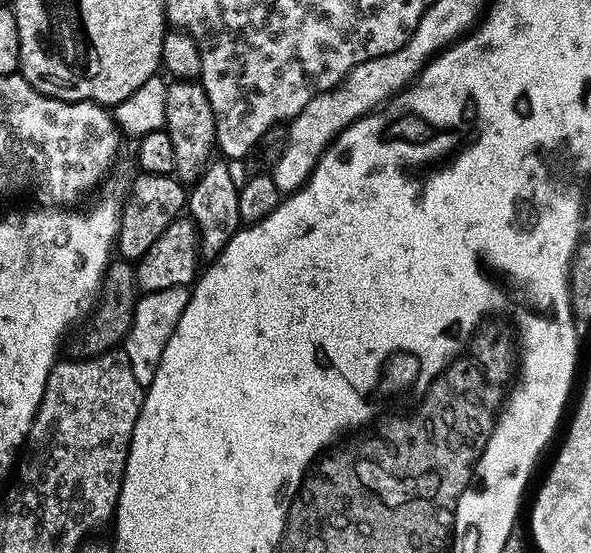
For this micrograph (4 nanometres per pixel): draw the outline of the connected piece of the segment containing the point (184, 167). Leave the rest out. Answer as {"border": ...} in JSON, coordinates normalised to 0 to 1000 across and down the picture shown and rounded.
{"border":[[[293,143],[281,163],[281,237],[288,242],[288,259],[294,264],[296,320],[306,329],[330,329],[343,315],[352,291],[360,288],[365,268],[365,222],[362,199],[355,199],[355,177],[349,177],[349,163],[337,143],[299,145]]]}

